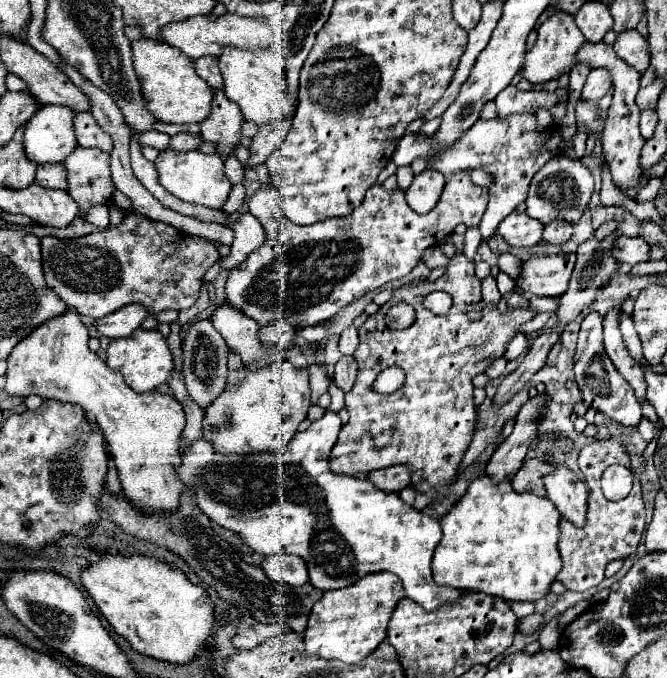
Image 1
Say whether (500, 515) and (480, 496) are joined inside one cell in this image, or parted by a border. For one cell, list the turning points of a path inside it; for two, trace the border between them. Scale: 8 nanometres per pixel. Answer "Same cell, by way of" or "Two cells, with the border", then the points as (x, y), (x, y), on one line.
Same cell, by way of (489, 507)

